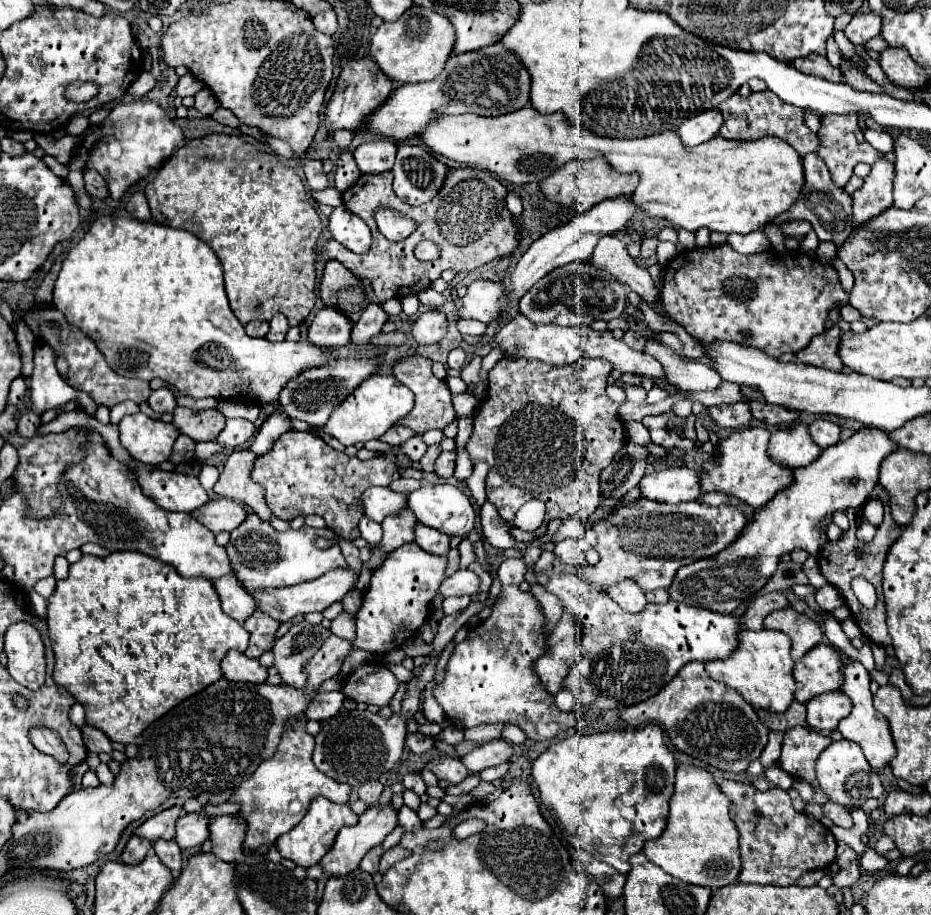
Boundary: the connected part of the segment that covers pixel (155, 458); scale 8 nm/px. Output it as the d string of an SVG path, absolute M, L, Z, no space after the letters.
M144 413L126 415L120 421L120 443L124 449L146 465L160 465L170 459L174 441L180 431L172 423L154 421Z

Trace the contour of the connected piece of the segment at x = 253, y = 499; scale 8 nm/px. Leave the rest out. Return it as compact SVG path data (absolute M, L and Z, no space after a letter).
M250 449L234 451L228 457L218 483L214 485L214 493L248 505L260 519L268 521L272 517L272 511L268 509L264 495L256 491L258 483L252 481L250 477L254 461L256 461L256 455Z

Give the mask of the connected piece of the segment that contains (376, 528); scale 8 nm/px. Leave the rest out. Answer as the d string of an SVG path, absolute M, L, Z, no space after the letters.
M368 517L360 519L360 533L362 533L362 539L366 539L370 543L370 547L374 547L382 541L382 527Z

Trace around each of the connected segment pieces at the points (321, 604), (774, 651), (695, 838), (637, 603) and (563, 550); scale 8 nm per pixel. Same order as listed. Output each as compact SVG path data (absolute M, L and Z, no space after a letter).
M334 569L334 571L326 573L324 577L318 577L310 583L300 583L294 587L280 587L280 589L262 589L262 591L252 593L252 597L256 599L260 611L270 615L278 623L288 623L296 615L306 615L306 613L314 613L314 611L322 613L332 603L342 601L342 597L354 587L356 579L358 579L358 575L352 569Z
M744 629L740 633L740 645L736 653L732 653L732 657L728 659L706 661L704 663L706 673L712 679L722 681L728 687L736 689L756 709L784 713L794 701L794 691L796 691L796 681L792 677L794 661L790 657L790 647L792 647L792 641L784 633L776 633L768 629L762 629L762 631Z
M678 765L666 831L656 841L648 841L648 845L644 845L644 853L652 863L684 883L712 889L736 883L742 865L738 829L730 817L730 807L732 801L724 797L712 773L694 765Z
M622 581L618 585L612 585L608 587L606 593L628 613L640 613L646 607L644 591L632 581Z
M562 539L562 541L558 541L554 553L566 565L584 565L586 563L584 553L578 549L576 539Z

